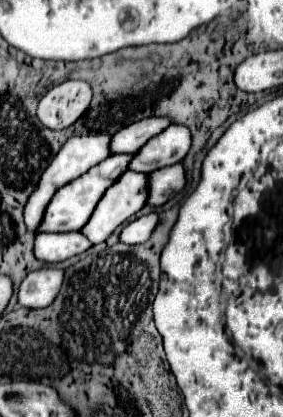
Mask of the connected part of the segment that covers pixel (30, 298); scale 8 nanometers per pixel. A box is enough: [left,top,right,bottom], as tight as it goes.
[18,267,64,309]

